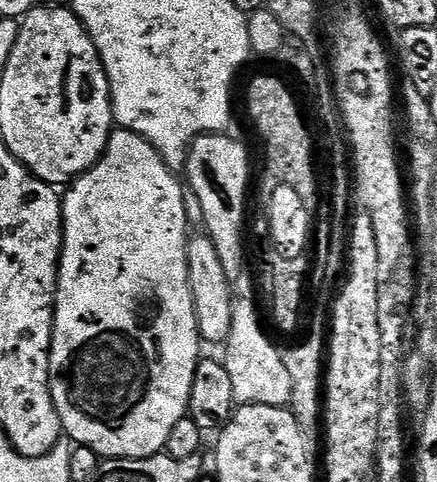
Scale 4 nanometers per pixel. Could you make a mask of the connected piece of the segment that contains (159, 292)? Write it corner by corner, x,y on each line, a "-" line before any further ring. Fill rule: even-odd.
113,130
104,156
86,174
80,176
63,192
64,243
60,246
60,276
56,278
56,306
52,313
52,348
48,384
63,434
73,444
94,449
104,459
149,459
164,451
174,425
189,414
188,402
194,385
194,373
202,358
202,340
194,313
194,297
188,276
188,215
190,209
182,205
185,188
177,172
165,165
162,157
142,136
133,131

